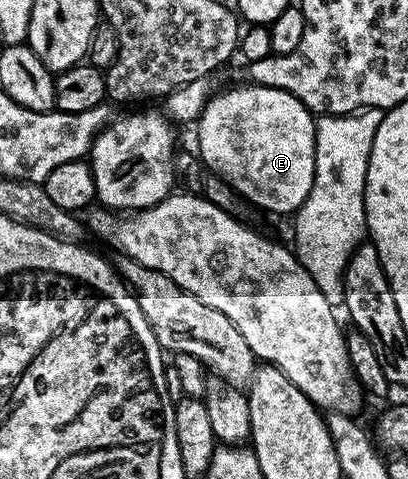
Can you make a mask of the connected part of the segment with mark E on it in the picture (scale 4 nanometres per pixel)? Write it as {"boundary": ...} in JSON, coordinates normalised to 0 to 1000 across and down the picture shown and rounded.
{"boundary":[[[620,169],[605,171],[605,182],[564,182],[556,190],[517,196],[505,211],[505,221],[495,225],[495,238],[480,251],[480,267],[485,265],[485,309],[480,322],[500,342],[507,359],[522,361],[542,376],[551,376],[571,390],[574,399],[598,418],[625,424],[642,441],[664,441],[672,449],[718,451],[733,436],[735,428],[745,428],[745,420],[755,411],[755,403],[765,395],[765,378],[770,376],[770,259],[772,242],[755,230],[743,215],[725,203],[716,203],[716,194],[706,194],[696,186],[676,186],[674,182],[652,182],[642,173]]]}

